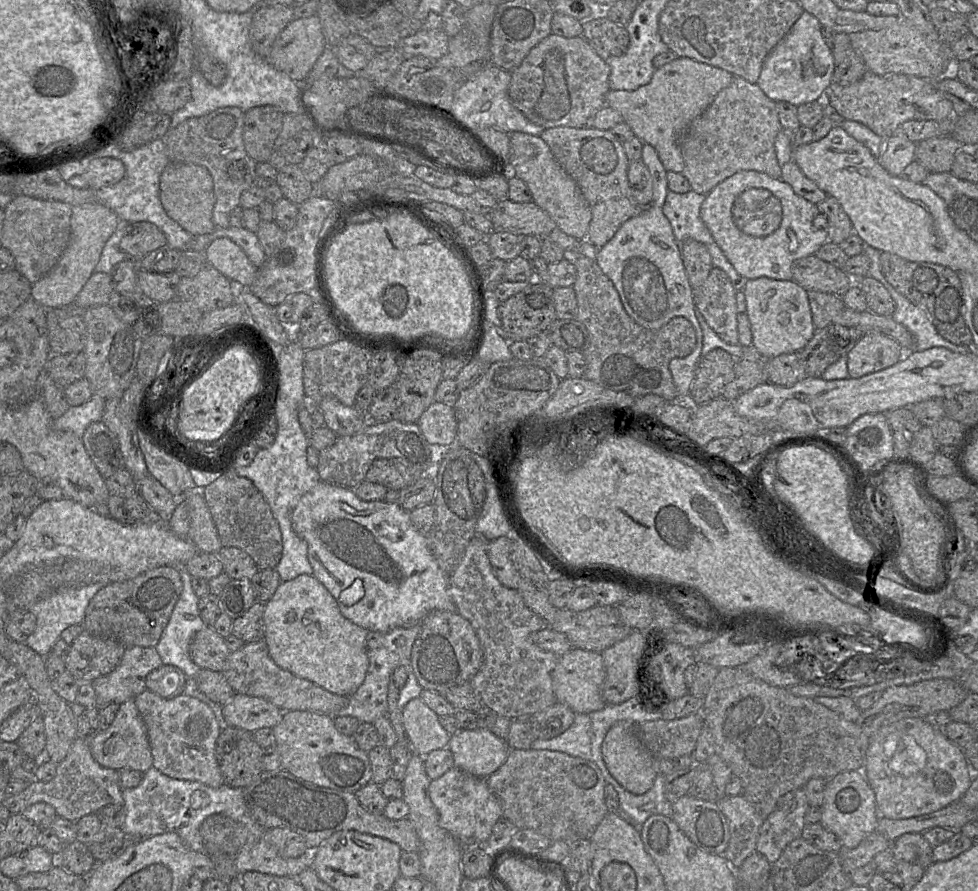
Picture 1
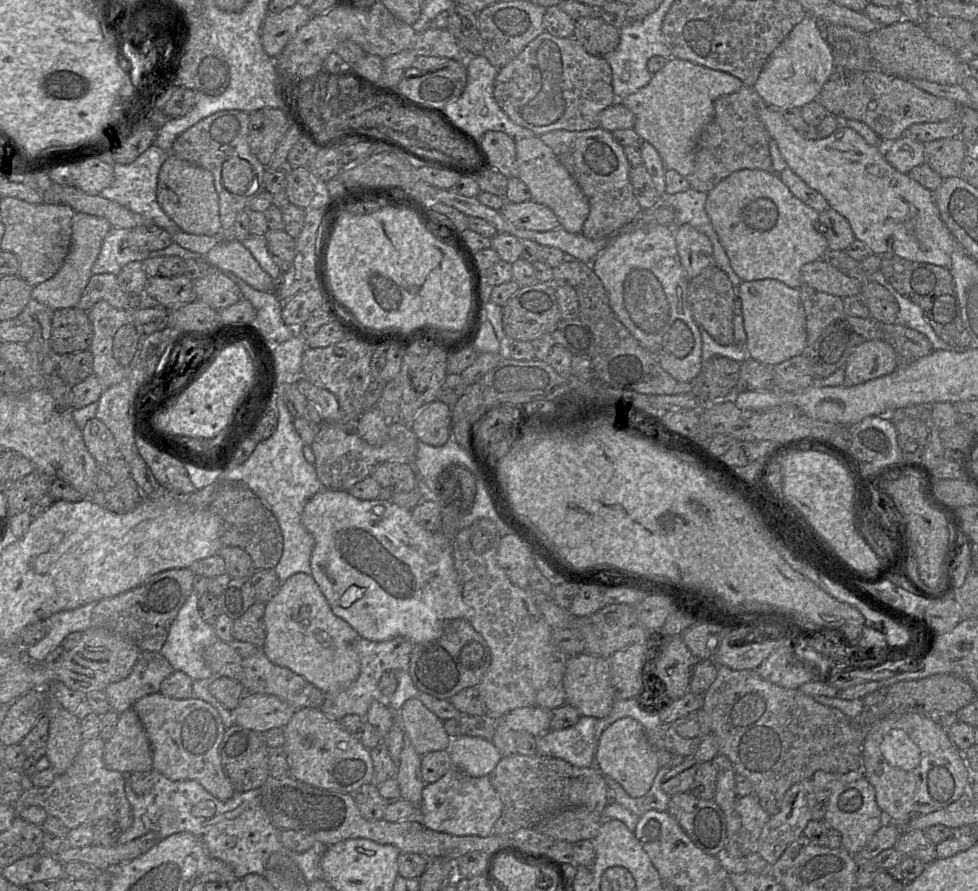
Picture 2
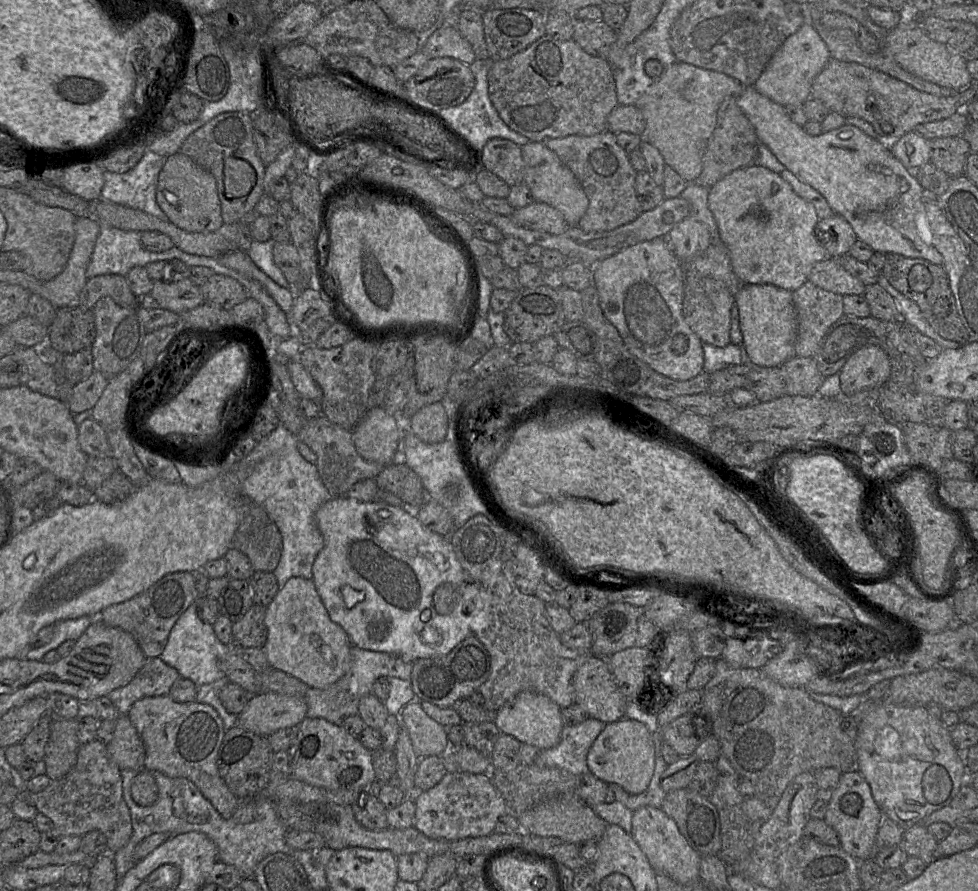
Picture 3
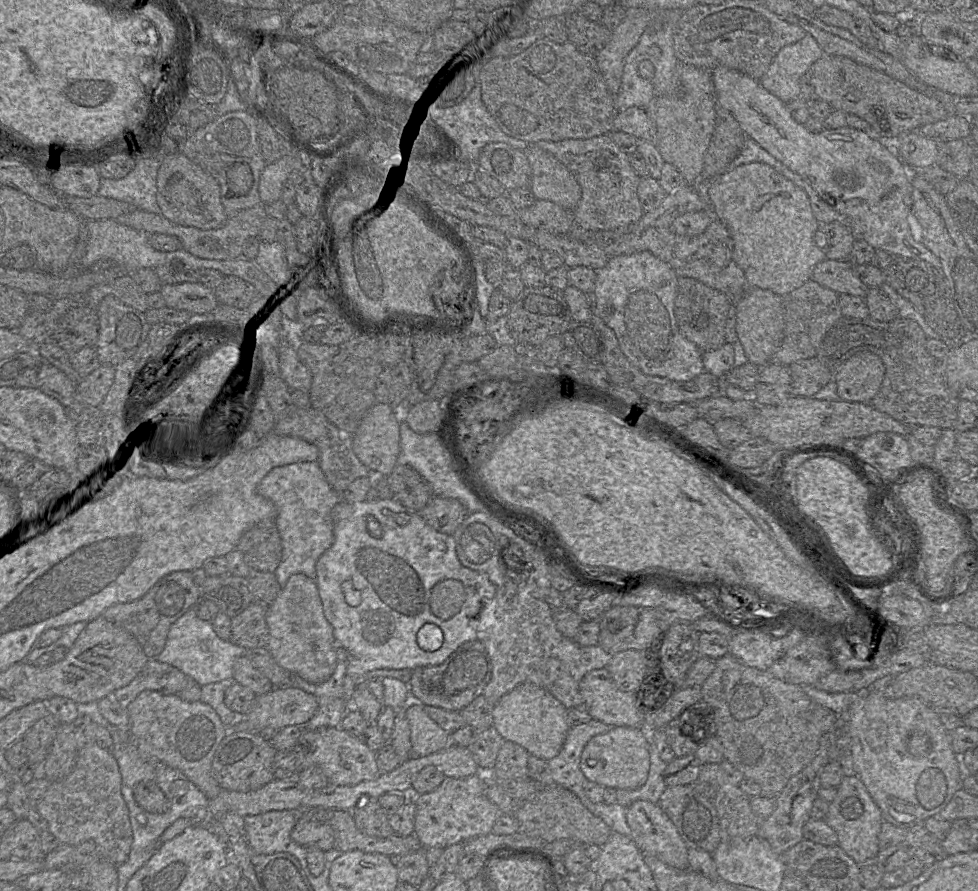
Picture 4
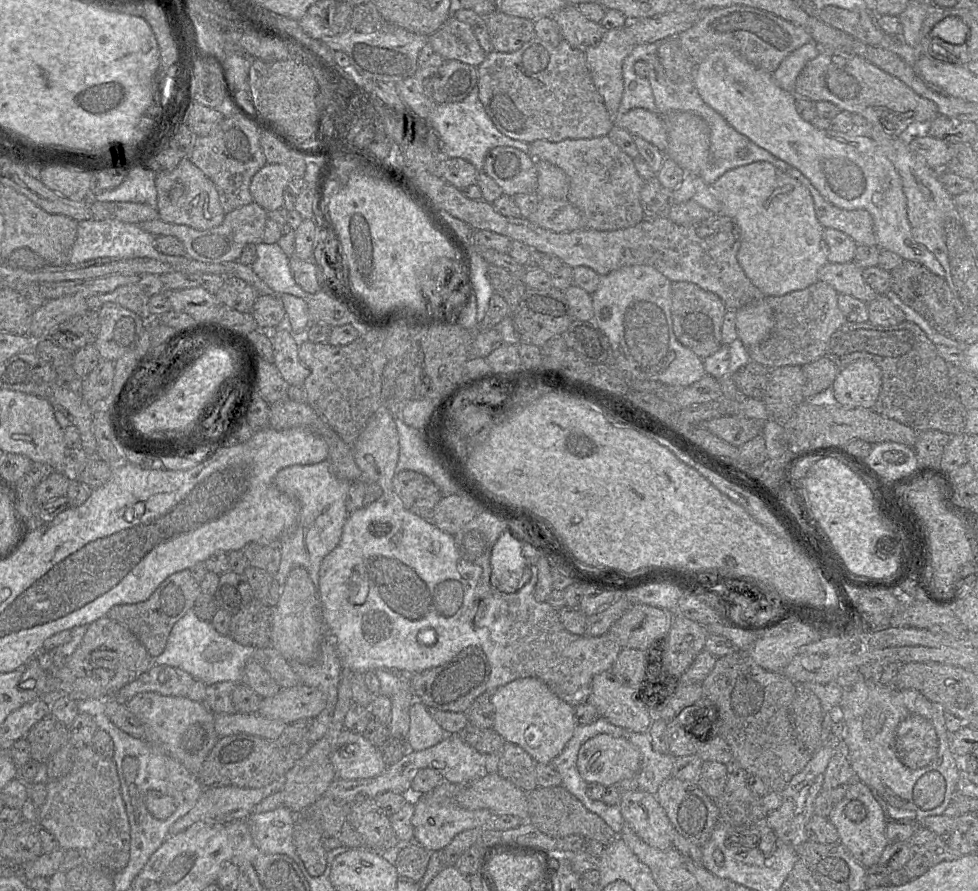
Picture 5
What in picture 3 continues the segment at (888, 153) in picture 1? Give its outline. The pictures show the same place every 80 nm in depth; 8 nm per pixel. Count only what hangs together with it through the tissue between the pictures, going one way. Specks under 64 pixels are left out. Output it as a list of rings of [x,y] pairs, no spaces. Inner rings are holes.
[[[914,131],[895,141],[890,151],[906,169],[916,169],[931,160],[931,142]]]

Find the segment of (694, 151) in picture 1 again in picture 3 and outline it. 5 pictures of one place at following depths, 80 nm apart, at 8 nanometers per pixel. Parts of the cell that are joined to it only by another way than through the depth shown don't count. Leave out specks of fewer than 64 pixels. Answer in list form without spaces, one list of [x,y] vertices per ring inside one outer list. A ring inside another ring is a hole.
[[[736,96],[727,97],[718,108],[716,127],[703,156],[702,171],[693,183],[710,189],[732,171],[756,165],[759,144],[755,128],[737,105]]]

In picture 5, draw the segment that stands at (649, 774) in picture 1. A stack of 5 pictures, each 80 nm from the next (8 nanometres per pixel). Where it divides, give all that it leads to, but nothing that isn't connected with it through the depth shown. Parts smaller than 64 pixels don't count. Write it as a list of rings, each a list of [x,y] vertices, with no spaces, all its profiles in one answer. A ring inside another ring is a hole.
[[[599,734],[586,741],[579,749],[577,768],[587,783],[598,783],[606,788],[633,778],[641,768],[642,756],[637,746],[623,737]]]

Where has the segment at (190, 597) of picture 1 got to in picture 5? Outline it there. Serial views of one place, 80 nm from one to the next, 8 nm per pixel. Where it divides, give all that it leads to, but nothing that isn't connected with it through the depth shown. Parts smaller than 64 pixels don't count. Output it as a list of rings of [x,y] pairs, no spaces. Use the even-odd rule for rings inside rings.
[[[193,609],[175,623],[164,651],[153,659],[154,664],[167,665],[188,672],[207,686],[223,681],[242,683],[246,663],[253,659],[255,648],[235,642],[229,635],[218,633],[210,621],[200,620]]]

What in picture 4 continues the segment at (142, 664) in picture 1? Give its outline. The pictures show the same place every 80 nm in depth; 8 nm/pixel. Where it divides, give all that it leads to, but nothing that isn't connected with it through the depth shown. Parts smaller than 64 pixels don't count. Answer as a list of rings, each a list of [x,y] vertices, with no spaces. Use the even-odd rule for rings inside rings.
[[[149,659],[137,676],[126,686],[114,691],[111,697],[122,707],[127,708],[143,691],[178,695],[191,682],[191,679],[178,668],[157,659]]]

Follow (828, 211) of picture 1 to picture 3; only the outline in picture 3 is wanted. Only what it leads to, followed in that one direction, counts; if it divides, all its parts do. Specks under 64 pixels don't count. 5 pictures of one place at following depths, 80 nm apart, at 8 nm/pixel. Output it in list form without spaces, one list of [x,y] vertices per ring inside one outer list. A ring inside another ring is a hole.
[[[837,214],[826,219],[819,219],[817,229],[821,232],[829,232],[829,236],[831,236],[831,239],[824,245],[829,259],[849,254],[851,246],[857,240],[850,224]]]

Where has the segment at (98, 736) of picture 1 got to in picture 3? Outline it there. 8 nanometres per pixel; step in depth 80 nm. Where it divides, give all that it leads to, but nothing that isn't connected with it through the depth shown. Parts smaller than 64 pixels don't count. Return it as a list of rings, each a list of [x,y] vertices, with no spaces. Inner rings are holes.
[[[127,714],[116,720],[113,737],[106,747],[110,760],[119,769],[145,769],[145,747]]]

